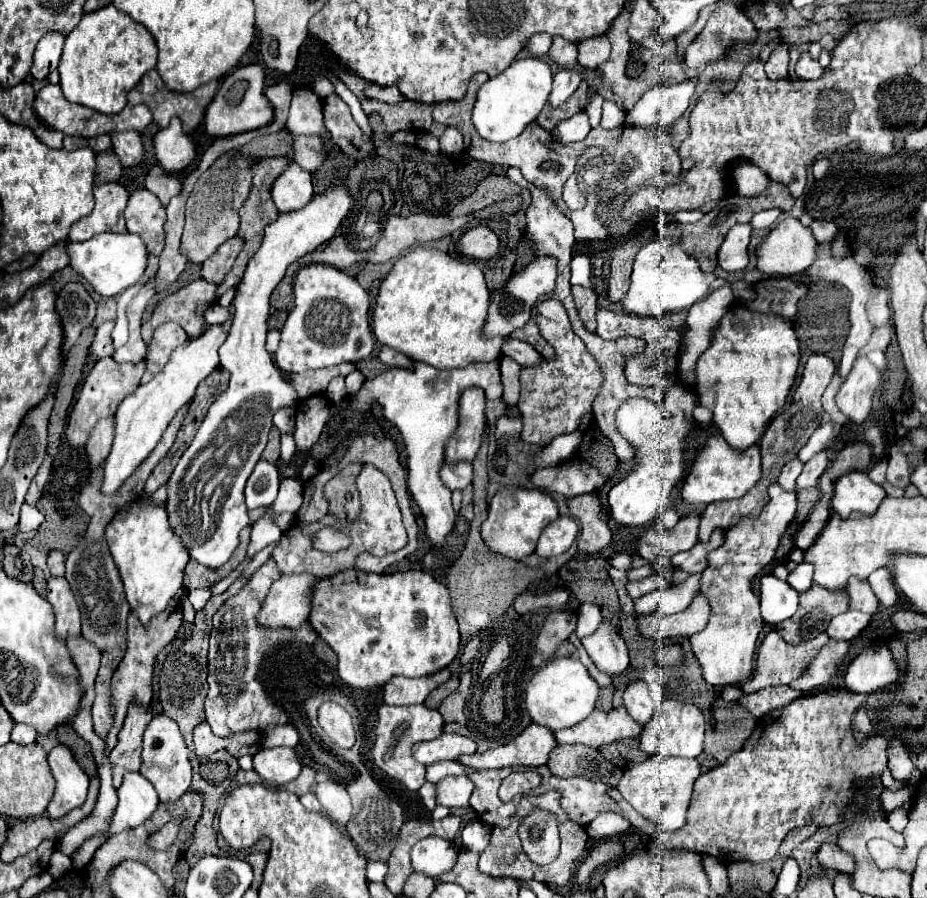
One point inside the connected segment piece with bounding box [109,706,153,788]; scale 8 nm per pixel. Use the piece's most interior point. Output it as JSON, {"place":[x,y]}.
{"place":[125,757]}

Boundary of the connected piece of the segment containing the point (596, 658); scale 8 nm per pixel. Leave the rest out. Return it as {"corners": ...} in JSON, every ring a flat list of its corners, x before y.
{"corners":[[603,620,599,630,583,638,581,644,585,646,593,664,609,676,617,676,629,666,627,646,609,620]]}

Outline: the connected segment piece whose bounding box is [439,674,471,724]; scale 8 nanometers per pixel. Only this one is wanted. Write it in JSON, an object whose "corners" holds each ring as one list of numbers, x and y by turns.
{"corners":[[463,674,461,676,461,682,459,682,459,688,449,694,441,706,439,706,439,714,443,716,445,722,459,722,459,724,465,724,465,716,463,716,463,706,465,706,465,700,469,696,469,686,471,686,471,674]]}

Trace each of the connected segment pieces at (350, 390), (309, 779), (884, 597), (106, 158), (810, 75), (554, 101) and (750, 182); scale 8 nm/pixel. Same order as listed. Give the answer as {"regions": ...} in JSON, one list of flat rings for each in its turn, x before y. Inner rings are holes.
{"regions":[[[351,372,347,378,345,378,345,384,347,384,347,394,357,394,357,390,361,390,361,386,365,384,365,376,361,372]],[[304,766,297,779,295,779,293,782,290,782,288,786,274,790,289,791,295,794,301,802,301,796,303,796,303,794,309,794,309,792,313,792,313,794,315,794,317,786,315,773,316,772,313,768,309,766],[297,794,301,794,301,796,298,796]],[[879,568,875,570,867,582,871,584,875,596,879,598,879,604,881,606,893,606,897,602,897,588,891,580,891,572,887,568]],[[105,150,97,154,97,168,95,168,95,184,103,182,117,182,123,174,123,166,113,150]],[[807,52,801,54,797,66,795,66,795,72,801,80,817,80,823,76,823,68,819,66,817,60,811,60,811,56]],[[559,70,553,78,553,90,549,94,549,106,561,106,579,86,581,76,577,70]],[[739,160,733,168,733,180,737,186,737,192,741,196,761,196,769,188,771,180,763,174,761,168,753,166,747,160]]]}

